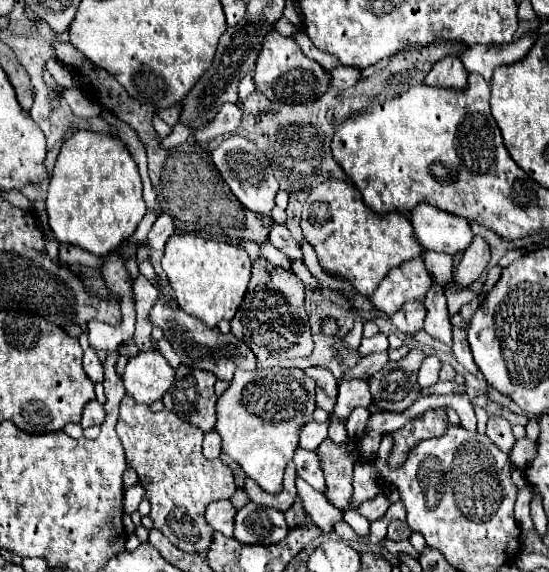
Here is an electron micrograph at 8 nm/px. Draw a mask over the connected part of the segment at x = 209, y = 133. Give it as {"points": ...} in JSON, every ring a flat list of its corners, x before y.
{"points":[[223,105,223,109,215,115,215,121,211,121,211,125,205,125,205,129,195,133,195,139,199,143,207,145,217,135,233,133,241,123,241,115,243,113,241,113,241,109,237,105]]}

